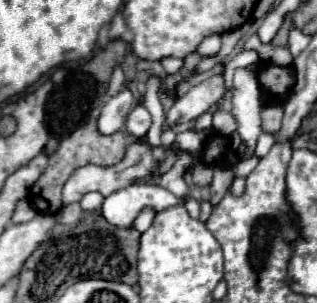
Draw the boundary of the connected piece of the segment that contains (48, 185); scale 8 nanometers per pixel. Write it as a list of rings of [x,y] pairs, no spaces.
[[[96,120],[80,126],[76,132],[72,132],[70,136],[66,136],[60,142],[58,150],[50,156],[48,168],[42,172],[42,176],[38,178],[38,182],[32,188],[30,202],[40,212],[56,212],[56,210],[60,210],[62,208],[62,202],[60,202],[60,198],[62,198],[62,186],[66,184],[68,176],[72,176],[72,172],[76,168],[82,168],[82,166],[88,166],[88,164],[96,164],[96,166],[112,166],[112,164],[118,164],[124,158],[126,148],[128,148],[128,140],[126,140],[126,134],[124,132],[116,132],[112,136],[102,136],[96,130]]]

